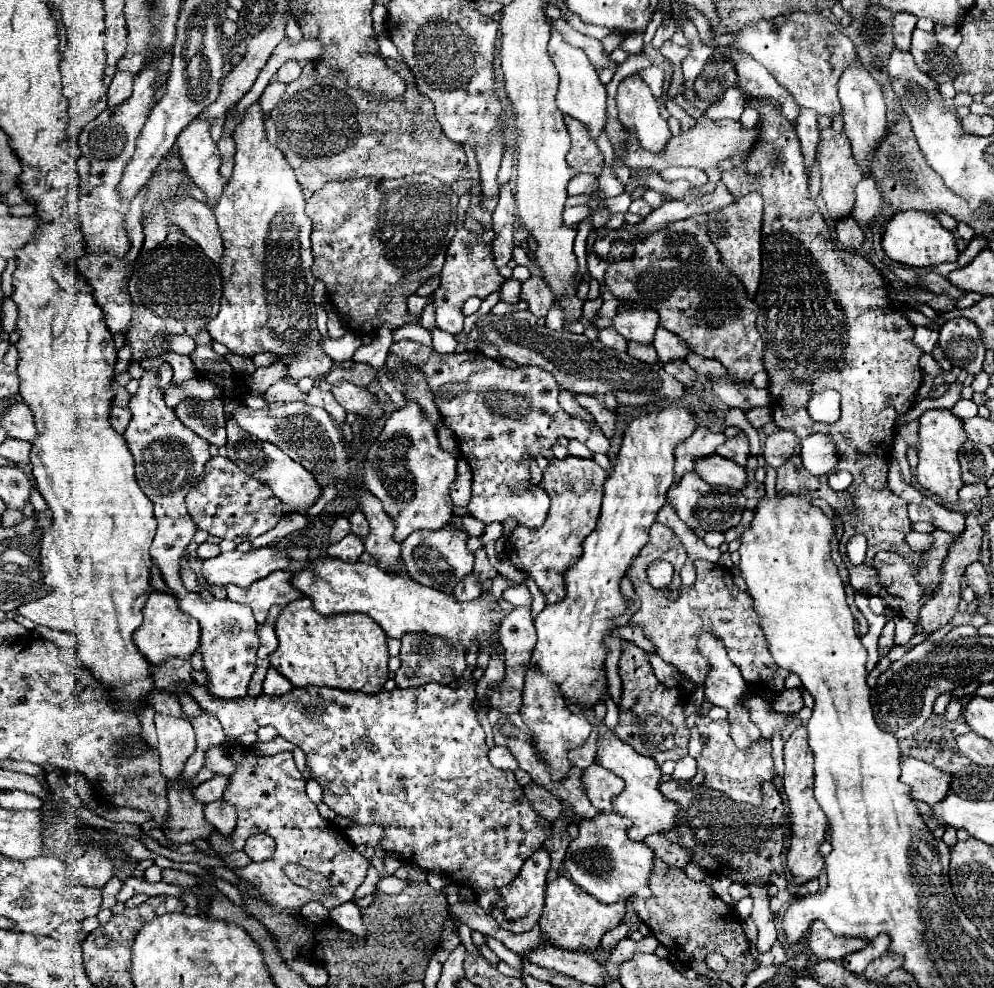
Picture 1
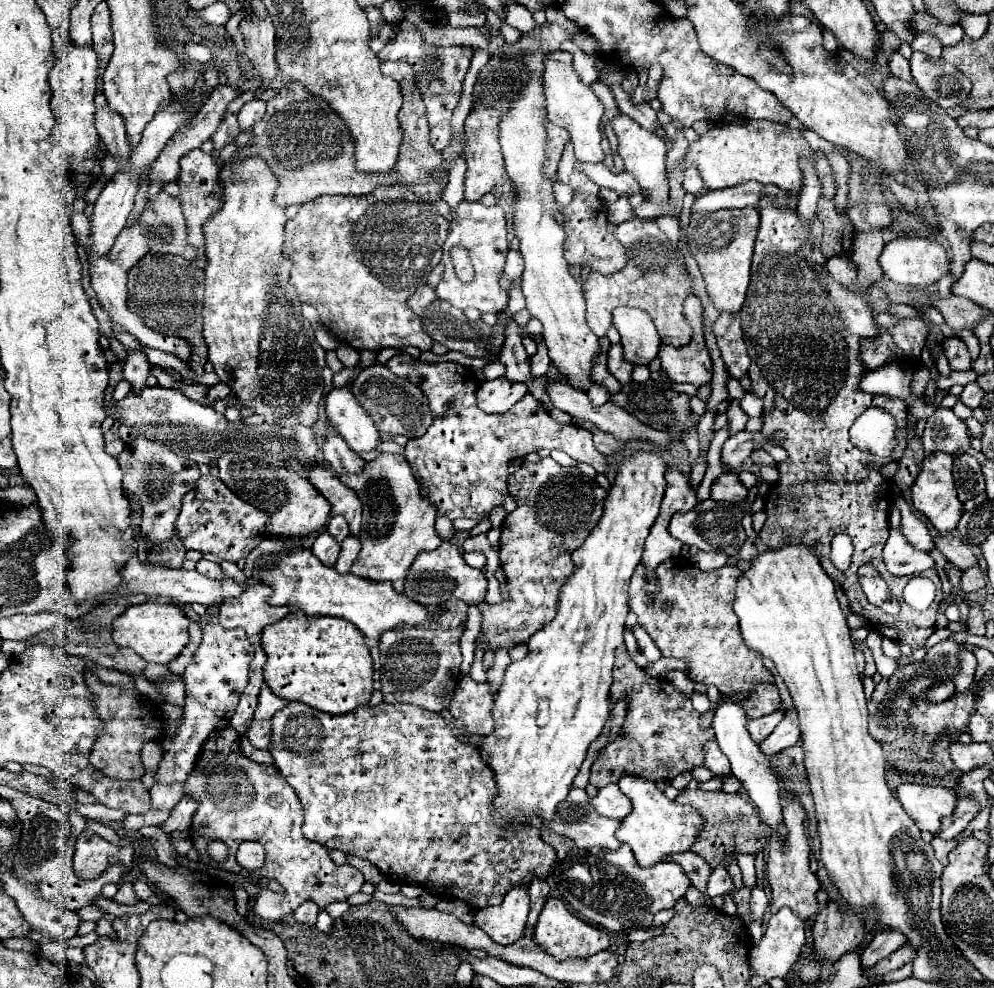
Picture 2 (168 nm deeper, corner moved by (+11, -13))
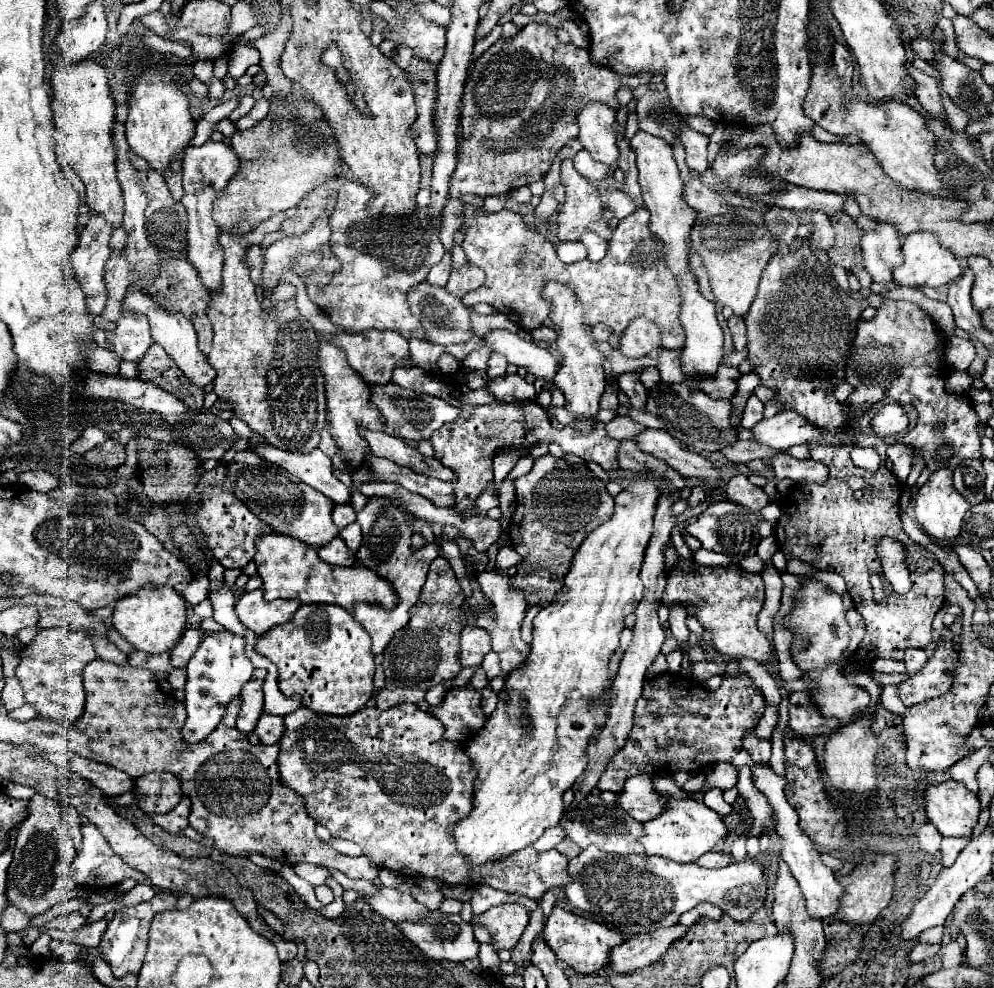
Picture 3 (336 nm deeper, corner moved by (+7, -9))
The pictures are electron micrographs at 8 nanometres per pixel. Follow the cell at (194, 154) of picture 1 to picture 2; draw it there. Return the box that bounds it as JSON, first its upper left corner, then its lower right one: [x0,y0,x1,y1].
[177,148,223,268]

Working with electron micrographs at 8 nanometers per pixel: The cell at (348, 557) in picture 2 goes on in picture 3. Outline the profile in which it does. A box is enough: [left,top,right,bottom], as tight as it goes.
[339,522,361,552]

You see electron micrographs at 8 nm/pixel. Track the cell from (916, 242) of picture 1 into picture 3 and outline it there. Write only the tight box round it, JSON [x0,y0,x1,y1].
[893,232,961,286]

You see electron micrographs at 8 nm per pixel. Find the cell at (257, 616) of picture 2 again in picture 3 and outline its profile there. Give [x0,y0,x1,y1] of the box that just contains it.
[235,588,301,636]

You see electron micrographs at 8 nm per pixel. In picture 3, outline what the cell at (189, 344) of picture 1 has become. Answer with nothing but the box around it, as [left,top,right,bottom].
[73,214,115,314]

